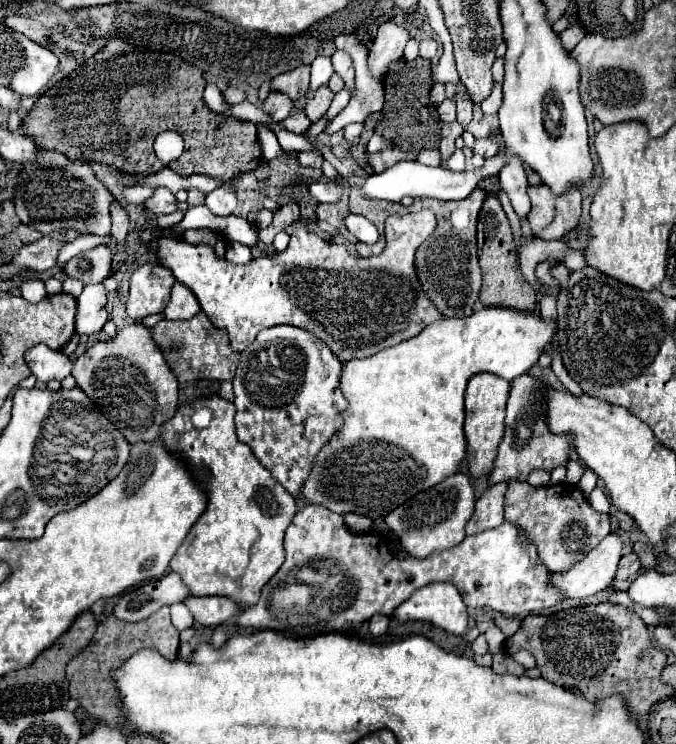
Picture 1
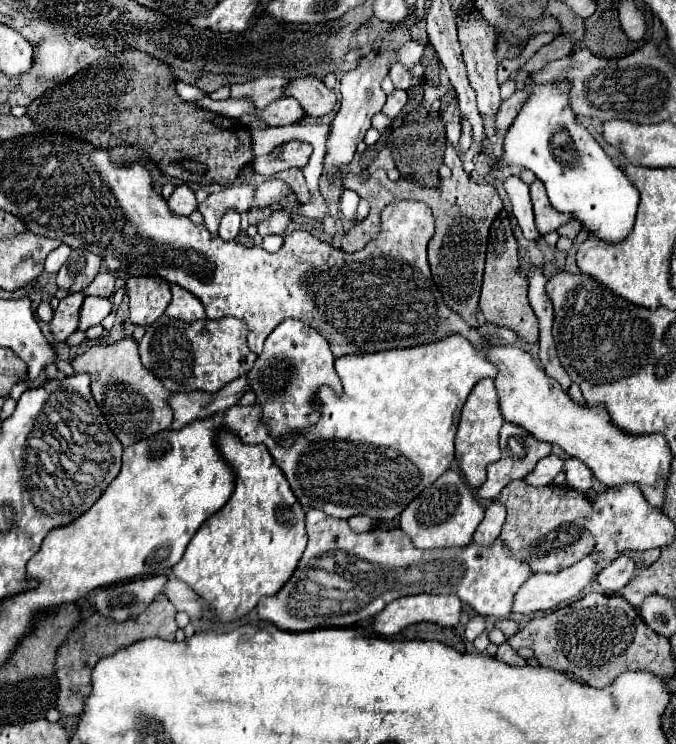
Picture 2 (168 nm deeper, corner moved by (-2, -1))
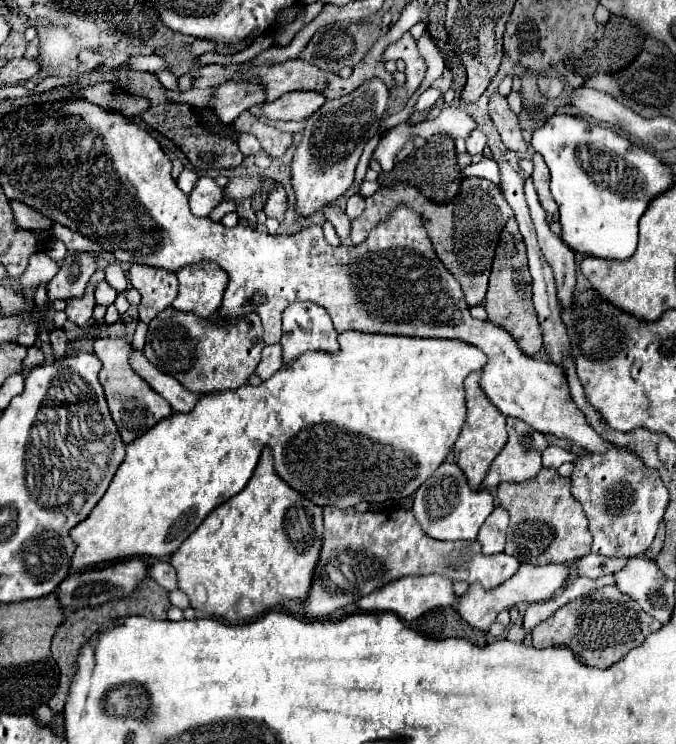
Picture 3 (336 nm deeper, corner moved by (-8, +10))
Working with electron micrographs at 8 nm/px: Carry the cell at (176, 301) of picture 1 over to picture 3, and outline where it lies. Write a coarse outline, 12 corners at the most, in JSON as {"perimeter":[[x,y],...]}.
{"perimeter":[[216,264],[180,268],[176,310],[208,318],[220,308],[228,274]]}

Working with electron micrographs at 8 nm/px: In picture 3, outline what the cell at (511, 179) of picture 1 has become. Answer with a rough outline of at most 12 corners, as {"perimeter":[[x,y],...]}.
{"perimeter":[[532,180],[524,184],[538,246],[554,272],[558,300],[572,306],[576,256],[556,236]]}

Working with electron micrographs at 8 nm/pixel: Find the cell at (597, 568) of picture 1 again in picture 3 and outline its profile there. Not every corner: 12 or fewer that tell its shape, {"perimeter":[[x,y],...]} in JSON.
{"perimeter":[[522,564],[500,588],[470,584],[456,602],[474,628],[498,612],[552,598],[566,582],[562,564]]}

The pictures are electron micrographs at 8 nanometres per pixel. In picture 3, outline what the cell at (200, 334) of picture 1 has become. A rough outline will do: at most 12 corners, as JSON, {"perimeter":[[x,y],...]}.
{"perimeter":[[166,308],[144,354],[186,390],[246,384],[260,362],[256,314],[230,326]]}

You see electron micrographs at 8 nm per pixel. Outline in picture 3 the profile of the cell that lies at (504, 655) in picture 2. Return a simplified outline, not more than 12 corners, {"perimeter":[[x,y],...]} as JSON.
{"perimeter":[[520,622],[508,626],[506,638],[512,642],[522,642],[526,630]]}

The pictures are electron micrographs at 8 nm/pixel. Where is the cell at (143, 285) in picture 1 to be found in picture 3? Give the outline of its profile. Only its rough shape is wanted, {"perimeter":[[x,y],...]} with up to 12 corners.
{"perimeter":[[132,264],[130,284],[142,294],[140,320],[150,322],[178,294],[164,268]]}

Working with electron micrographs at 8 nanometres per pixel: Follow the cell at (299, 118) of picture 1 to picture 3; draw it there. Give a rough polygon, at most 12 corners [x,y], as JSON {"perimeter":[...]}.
{"perimeter":[[230,80],[214,88],[210,110],[232,124],[264,102],[264,88]]}

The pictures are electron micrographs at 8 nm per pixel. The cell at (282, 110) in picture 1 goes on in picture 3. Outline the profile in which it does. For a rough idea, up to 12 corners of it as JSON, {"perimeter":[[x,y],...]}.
{"perimeter":[[288,92],[264,102],[266,118],[300,122],[326,98],[320,92]]}

